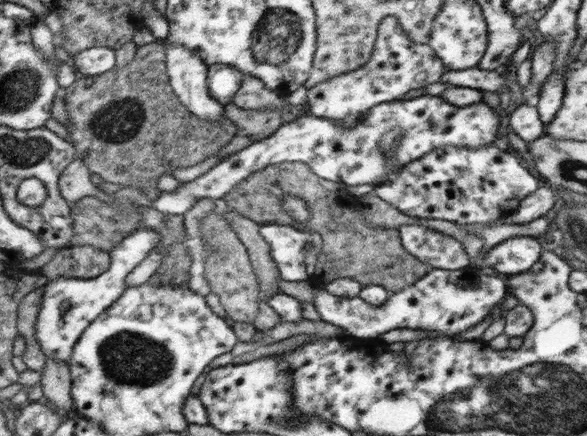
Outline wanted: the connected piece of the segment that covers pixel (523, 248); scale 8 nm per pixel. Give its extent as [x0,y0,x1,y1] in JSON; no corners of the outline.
[484,236,542,277]

